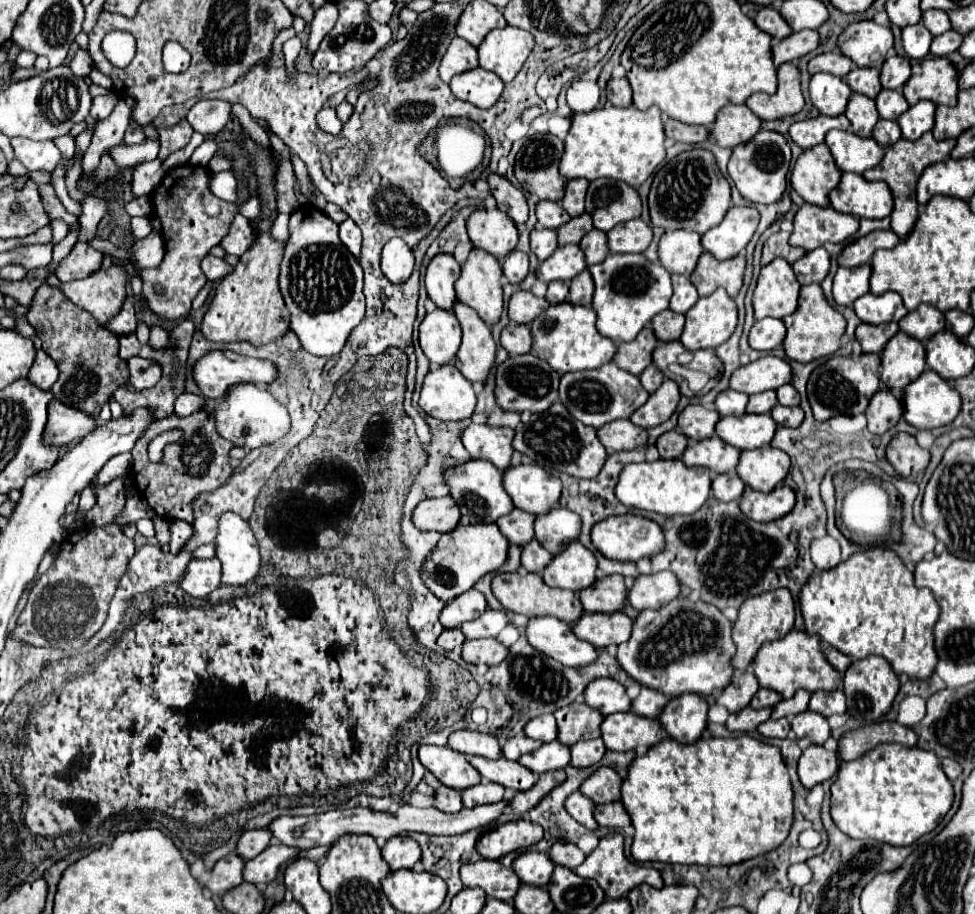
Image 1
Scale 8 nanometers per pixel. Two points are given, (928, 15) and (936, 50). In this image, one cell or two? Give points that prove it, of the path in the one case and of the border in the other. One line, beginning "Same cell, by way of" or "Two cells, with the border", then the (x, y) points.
Two cells, with the border (934, 37), (940, 36), (941, 34), (944, 34), (945, 32), (948, 32), (952, 29)

